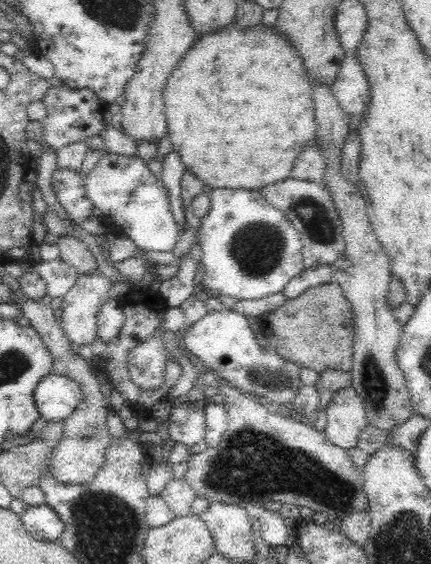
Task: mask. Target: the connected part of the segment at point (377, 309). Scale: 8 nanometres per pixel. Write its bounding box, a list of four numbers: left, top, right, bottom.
[312,83,412,432]

